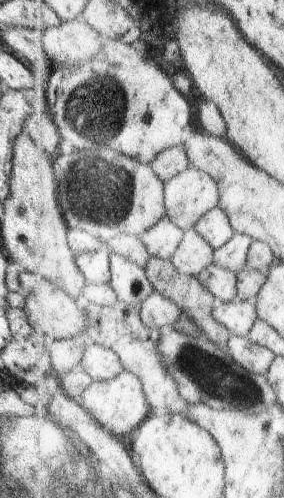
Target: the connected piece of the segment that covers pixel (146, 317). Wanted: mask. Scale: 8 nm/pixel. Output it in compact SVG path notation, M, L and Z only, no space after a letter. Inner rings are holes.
M156 291L156 295L152 295L150 299L147 299L142 308L143 320L150 327L160 327L160 329L178 323L182 319L182 313L184 313L184 309L179 303L166 297L160 291Z

